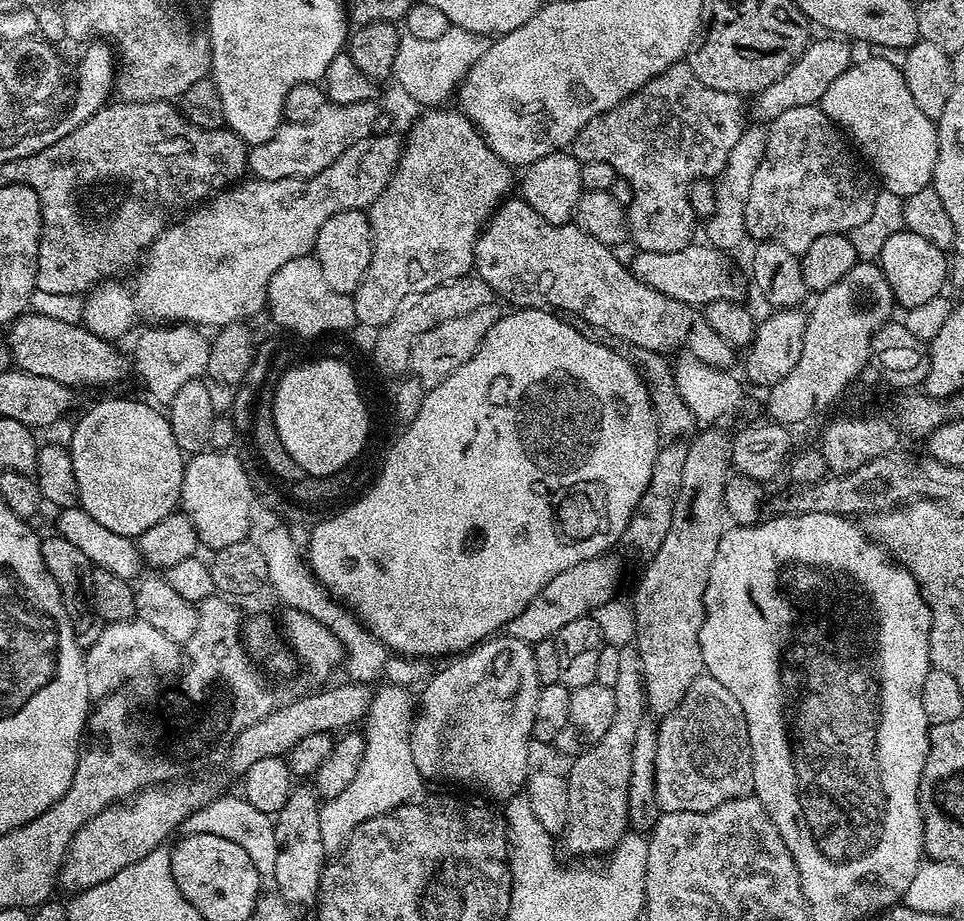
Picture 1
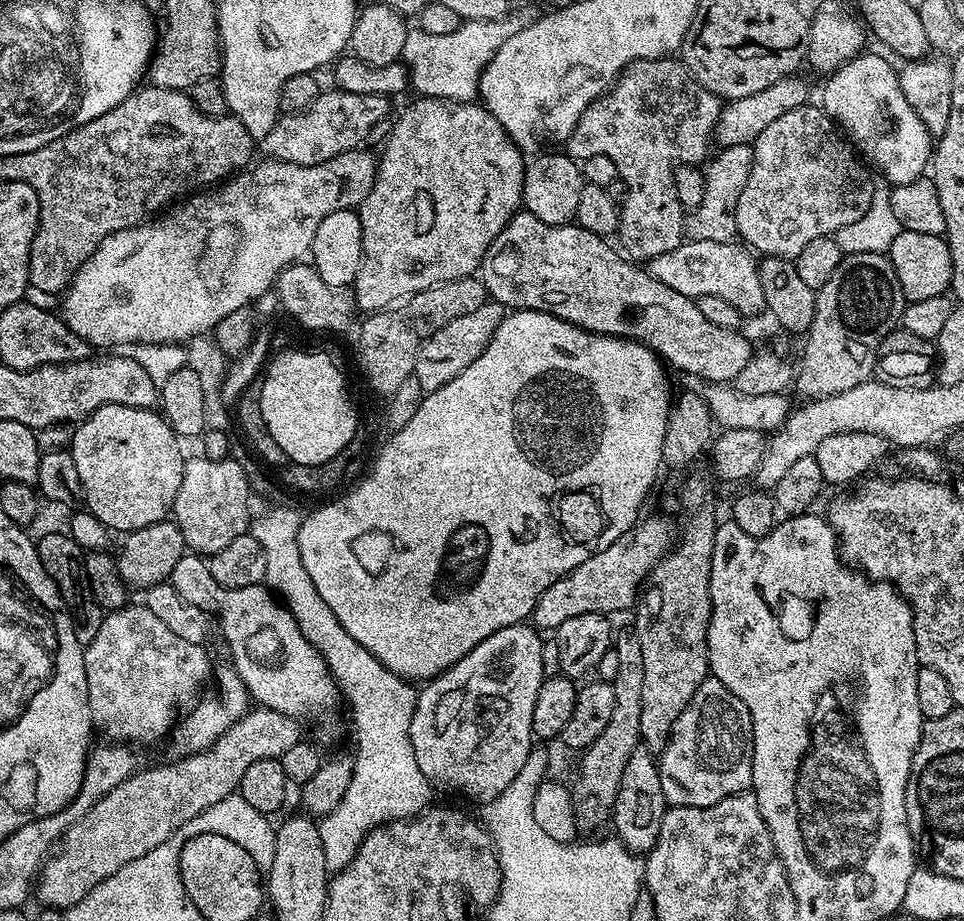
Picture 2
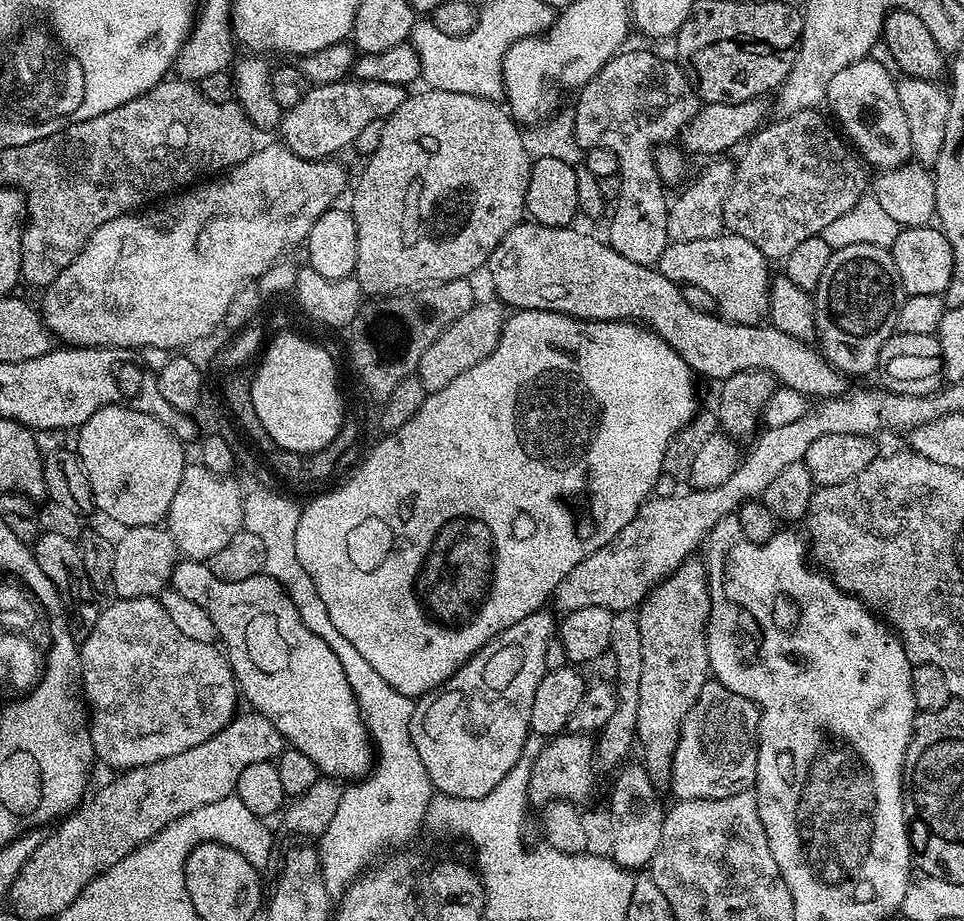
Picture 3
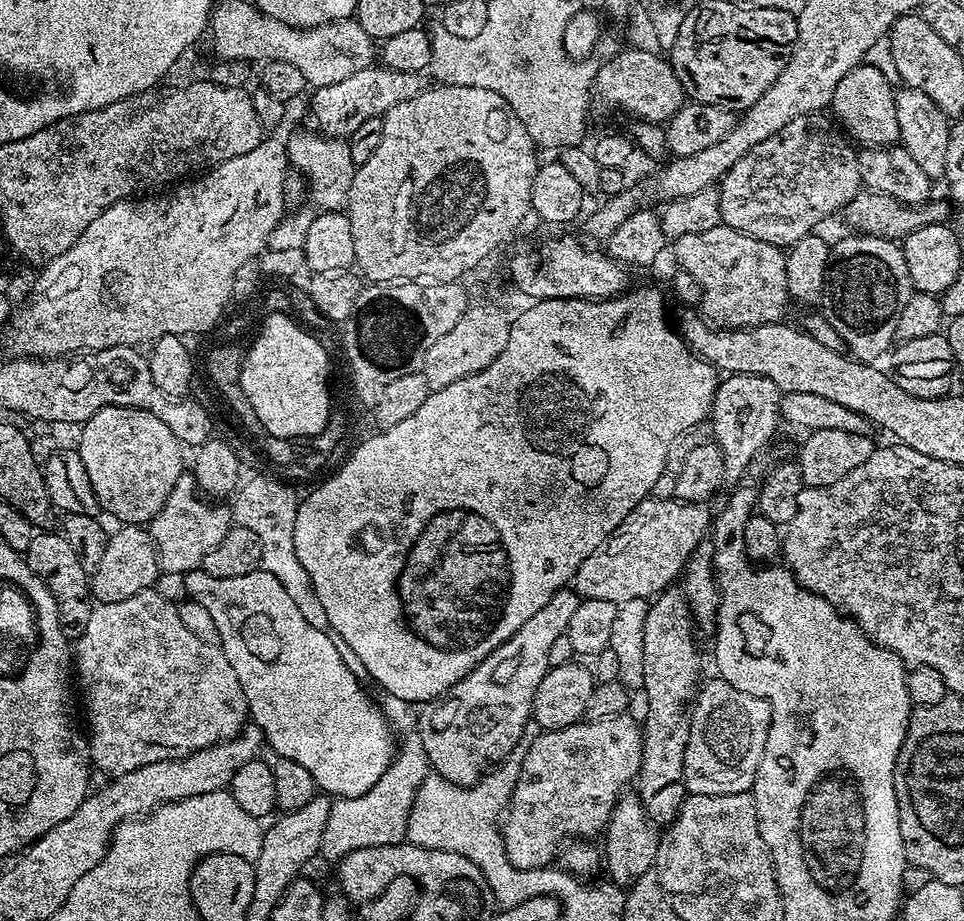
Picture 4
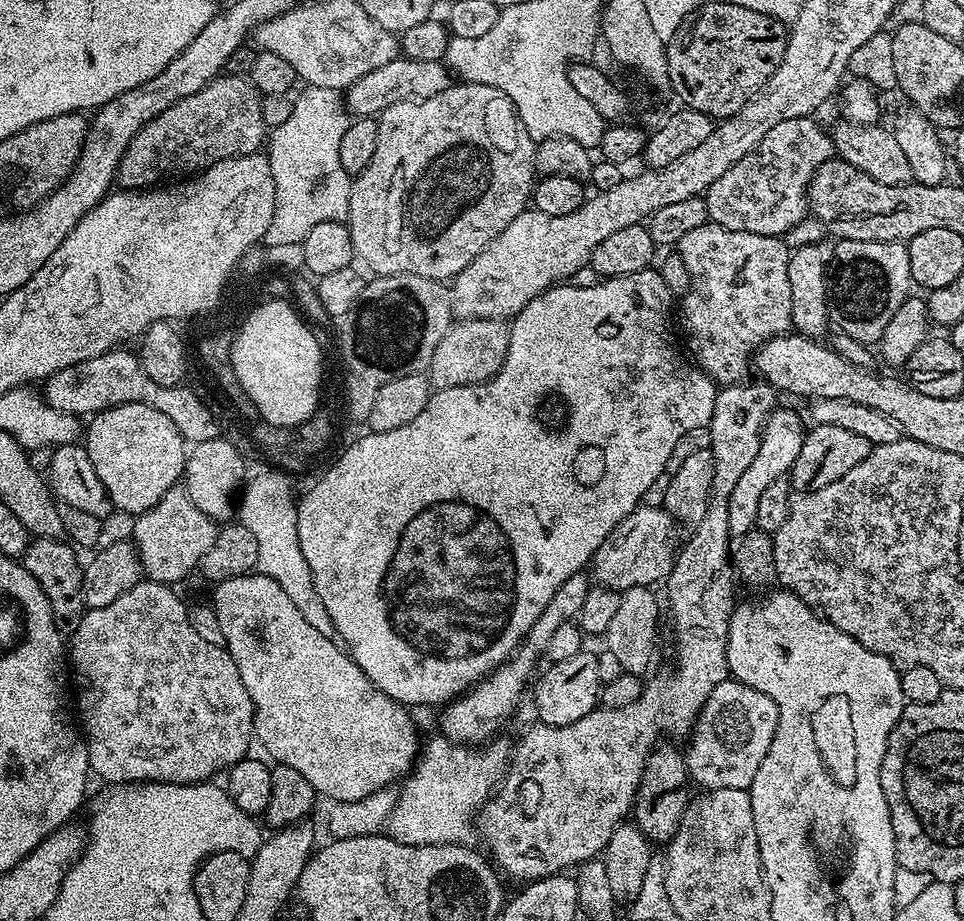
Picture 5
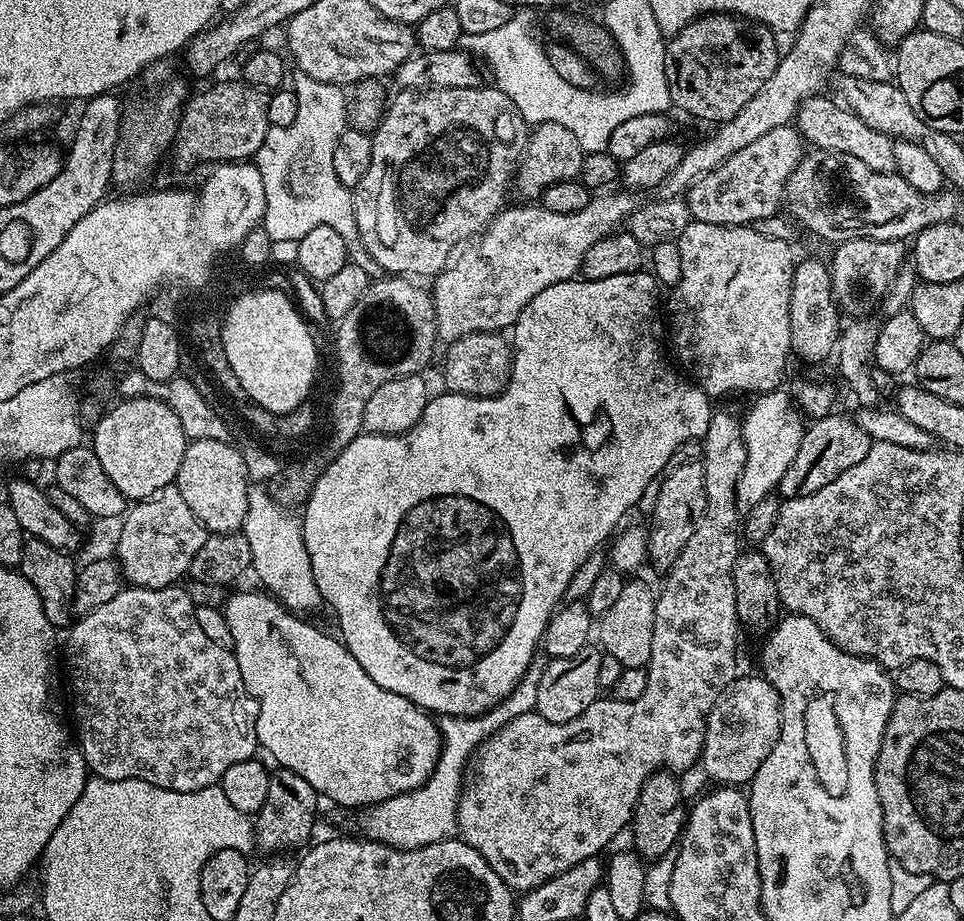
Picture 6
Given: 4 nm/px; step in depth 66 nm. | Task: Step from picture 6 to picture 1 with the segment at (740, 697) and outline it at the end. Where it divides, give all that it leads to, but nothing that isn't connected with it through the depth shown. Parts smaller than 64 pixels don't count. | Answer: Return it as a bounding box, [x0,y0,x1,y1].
[656,676,752,812]

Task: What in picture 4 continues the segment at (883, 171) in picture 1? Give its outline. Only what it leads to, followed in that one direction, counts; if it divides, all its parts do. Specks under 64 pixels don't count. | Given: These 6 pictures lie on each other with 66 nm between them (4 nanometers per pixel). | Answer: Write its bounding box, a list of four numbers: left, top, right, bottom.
[830,63,900,148]

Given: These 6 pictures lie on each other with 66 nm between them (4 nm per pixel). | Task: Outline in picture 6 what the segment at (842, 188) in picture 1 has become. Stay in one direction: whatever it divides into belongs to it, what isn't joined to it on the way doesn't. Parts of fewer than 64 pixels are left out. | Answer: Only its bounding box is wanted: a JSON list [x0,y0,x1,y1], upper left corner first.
[686,124,806,226]

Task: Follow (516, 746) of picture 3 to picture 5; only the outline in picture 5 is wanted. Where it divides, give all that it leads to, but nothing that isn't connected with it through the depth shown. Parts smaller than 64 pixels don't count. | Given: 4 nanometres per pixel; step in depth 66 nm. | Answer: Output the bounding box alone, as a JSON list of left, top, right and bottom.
[442,571,590,744]

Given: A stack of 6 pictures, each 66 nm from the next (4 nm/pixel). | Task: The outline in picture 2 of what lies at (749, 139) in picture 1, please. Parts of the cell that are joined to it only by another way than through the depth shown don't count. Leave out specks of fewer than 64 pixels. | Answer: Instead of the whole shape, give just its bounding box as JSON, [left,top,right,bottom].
[686,144,751,242]

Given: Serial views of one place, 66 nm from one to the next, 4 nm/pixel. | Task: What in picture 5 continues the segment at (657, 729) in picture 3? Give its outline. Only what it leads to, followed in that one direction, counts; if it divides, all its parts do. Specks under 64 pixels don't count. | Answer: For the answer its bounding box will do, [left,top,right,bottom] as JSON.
[634,743,690,846]

